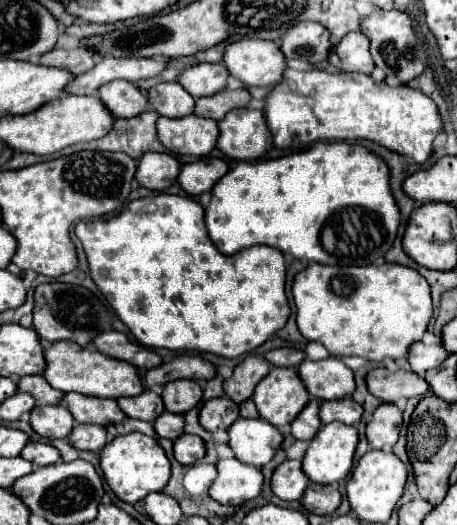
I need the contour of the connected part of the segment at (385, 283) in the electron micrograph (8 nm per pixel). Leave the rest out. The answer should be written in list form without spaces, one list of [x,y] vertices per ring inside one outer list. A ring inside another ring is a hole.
[[[312,264],[296,276],[292,294],[298,308],[296,324],[302,336],[306,340],[322,342],[326,350],[336,358],[362,356],[372,362],[382,362],[384,358],[398,360],[408,354],[414,342],[422,340],[434,312],[430,284],[414,268],[402,264],[368,264],[360,268]]]

